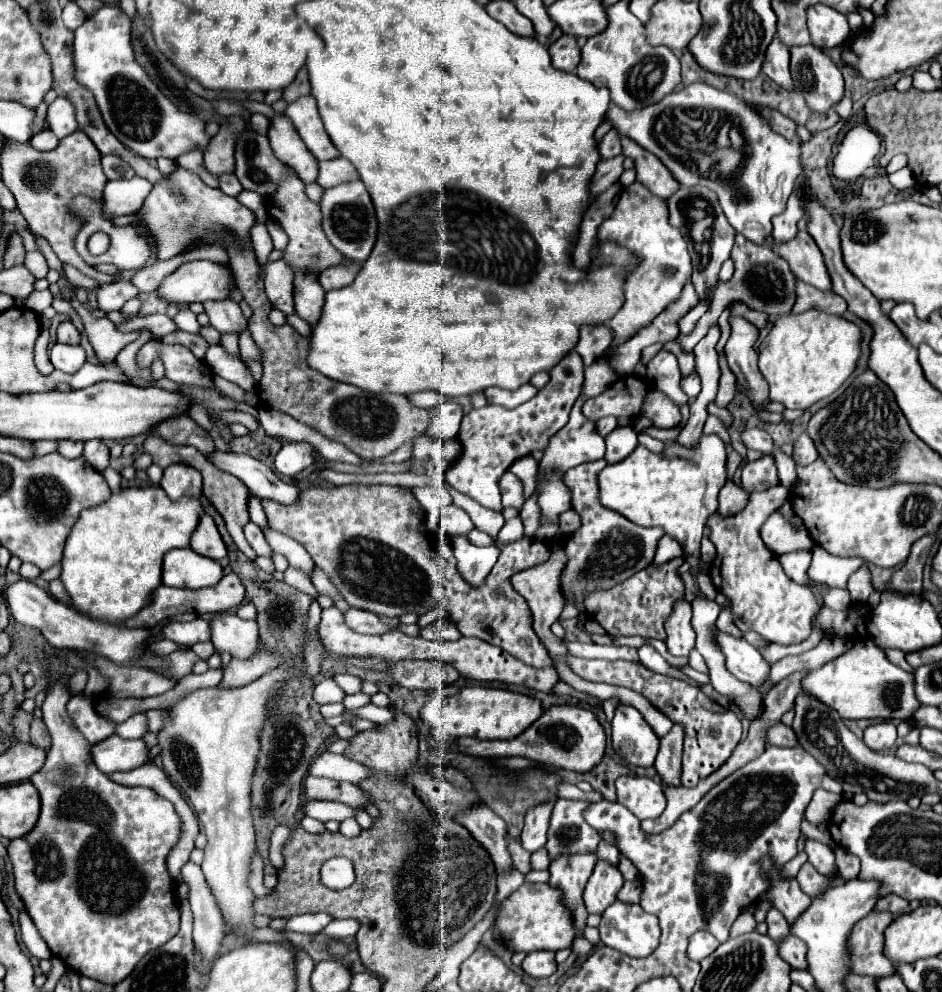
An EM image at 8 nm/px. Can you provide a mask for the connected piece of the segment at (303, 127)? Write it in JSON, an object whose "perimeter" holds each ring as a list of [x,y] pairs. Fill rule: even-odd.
{"perimeter":[[[311,94],[301,96],[299,100],[291,102],[287,106],[285,114],[291,118],[297,134],[301,136],[307,150],[317,160],[331,160],[331,158],[339,156],[339,152],[335,150],[329,134],[323,128],[321,116],[317,112],[317,102],[315,102],[315,98]],[[329,148],[333,148],[333,150],[329,150]]]}

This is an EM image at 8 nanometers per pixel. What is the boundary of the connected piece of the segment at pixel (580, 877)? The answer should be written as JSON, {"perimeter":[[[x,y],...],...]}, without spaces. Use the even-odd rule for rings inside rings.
{"perimeter":[[[579,854],[559,856],[559,860],[553,860],[549,866],[549,886],[561,890],[561,902],[573,920],[575,938],[583,936],[583,930],[587,926],[583,890],[595,868],[595,862],[597,854]]]}

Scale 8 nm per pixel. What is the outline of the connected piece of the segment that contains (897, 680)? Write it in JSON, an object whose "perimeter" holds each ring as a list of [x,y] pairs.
{"perimeter":[[[859,640],[851,652],[813,670],[803,680],[803,692],[815,694],[823,704],[835,708],[841,718],[881,718],[881,720],[909,720],[921,702],[915,696],[915,676],[891,664],[885,654],[871,642]]]}

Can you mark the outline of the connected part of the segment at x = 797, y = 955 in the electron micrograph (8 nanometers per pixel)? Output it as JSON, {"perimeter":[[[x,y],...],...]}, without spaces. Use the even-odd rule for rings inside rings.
{"perimeter":[[[789,934],[789,936],[781,938],[777,942],[777,946],[779,946],[779,956],[787,964],[791,964],[791,968],[807,968],[807,960],[805,960],[807,948],[805,948],[805,944],[799,938]]]}

